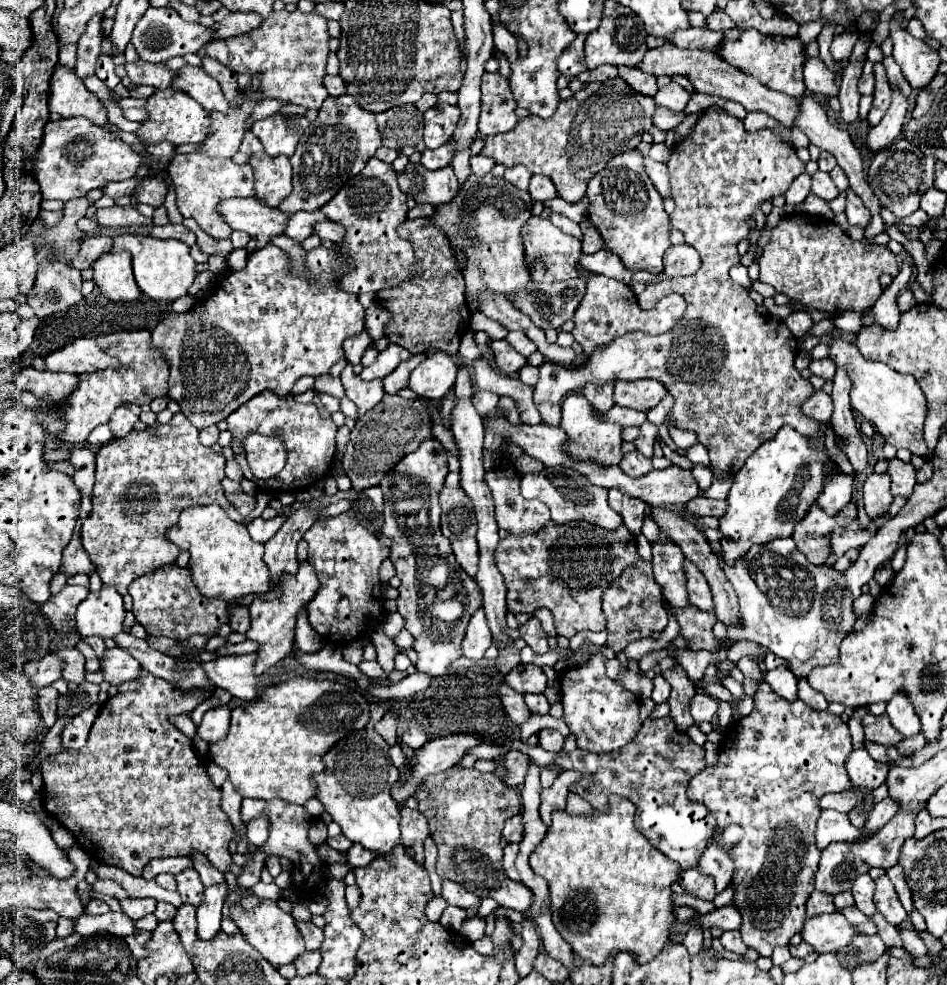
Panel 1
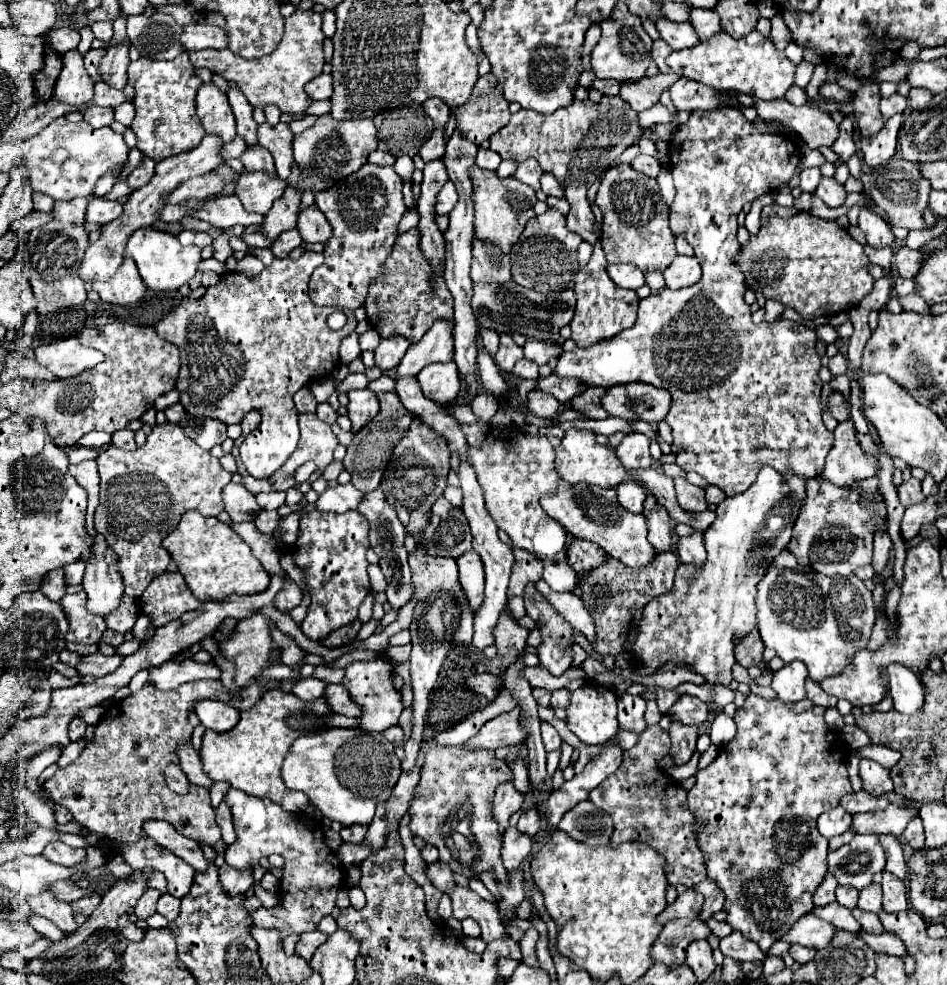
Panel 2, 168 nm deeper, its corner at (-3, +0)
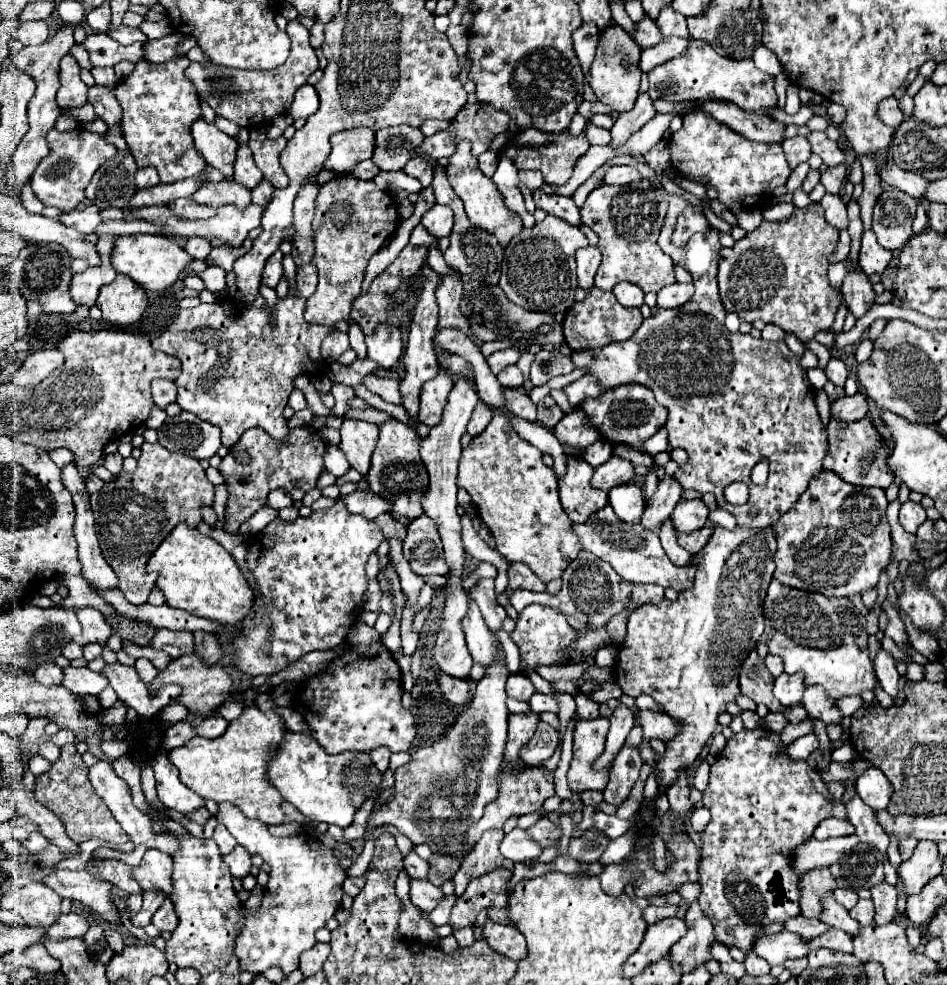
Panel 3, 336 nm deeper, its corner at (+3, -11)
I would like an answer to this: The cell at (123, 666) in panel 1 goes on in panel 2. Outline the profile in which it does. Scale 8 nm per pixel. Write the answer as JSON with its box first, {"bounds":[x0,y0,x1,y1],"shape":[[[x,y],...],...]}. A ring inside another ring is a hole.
{"bounds":[76,653,122,679],"shape":[[[94,653],[94,655],[80,657],[80,661],[76,665],[76,671],[82,677],[90,675],[90,677],[96,677],[98,679],[98,677],[104,677],[104,675],[116,671],[120,667],[120,663],[122,663],[122,657],[118,653],[116,655],[110,655],[110,657],[108,655],[102,655],[102,653]]]}

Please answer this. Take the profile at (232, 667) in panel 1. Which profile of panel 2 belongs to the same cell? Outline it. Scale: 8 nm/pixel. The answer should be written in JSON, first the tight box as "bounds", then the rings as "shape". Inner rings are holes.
{"bounds":[148,659,220,691],"shape":[[[168,659],[166,663],[158,667],[150,667],[148,671],[150,671],[148,683],[154,685],[158,691],[176,689],[182,683],[190,683],[196,679],[220,679],[220,669],[214,663],[200,665],[192,659],[184,659],[184,661]]]}

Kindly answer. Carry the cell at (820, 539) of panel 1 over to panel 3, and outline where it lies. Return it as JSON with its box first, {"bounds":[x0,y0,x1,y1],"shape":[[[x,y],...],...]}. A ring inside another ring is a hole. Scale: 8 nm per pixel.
{"bounds":[774,472,892,596],"shape":[[[820,472],[800,500],[774,524],[778,540],[774,578],[824,596],[850,596],[874,588],[892,552],[886,506],[882,488],[854,486],[834,472]]]}

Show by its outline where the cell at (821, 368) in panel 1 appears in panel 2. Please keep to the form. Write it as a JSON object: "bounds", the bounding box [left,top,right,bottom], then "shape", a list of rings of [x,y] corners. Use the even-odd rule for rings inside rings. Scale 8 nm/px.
{"bounds":[828,353,850,375],"shape":[[[838,353],[836,357],[832,357],[832,359],[830,359],[828,369],[832,371],[832,375],[840,375],[840,373],[848,373],[850,365],[848,365],[848,359],[846,359],[842,353]]]}

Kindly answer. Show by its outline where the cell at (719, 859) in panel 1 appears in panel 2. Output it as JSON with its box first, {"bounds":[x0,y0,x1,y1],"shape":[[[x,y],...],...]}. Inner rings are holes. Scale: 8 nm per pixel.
{"bounds":[694,879,724,923],"shape":[[[710,879],[698,883],[698,887],[694,887],[694,889],[704,895],[704,905],[702,905],[698,919],[706,923],[714,913],[718,913],[722,909],[724,895],[722,895],[722,891],[718,891],[718,887],[714,887],[714,883],[710,883]]]}

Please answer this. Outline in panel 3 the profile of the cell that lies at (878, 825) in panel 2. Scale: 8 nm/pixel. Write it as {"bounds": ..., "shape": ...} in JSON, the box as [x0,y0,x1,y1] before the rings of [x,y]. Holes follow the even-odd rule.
{"bounds":[794,836,858,874],"shape":[[[840,836],[840,838],[828,838],[828,840],[808,840],[800,844],[794,852],[794,868],[798,874],[806,874],[812,868],[818,866],[830,866],[838,862],[844,854],[848,854],[858,844],[858,836]]]}

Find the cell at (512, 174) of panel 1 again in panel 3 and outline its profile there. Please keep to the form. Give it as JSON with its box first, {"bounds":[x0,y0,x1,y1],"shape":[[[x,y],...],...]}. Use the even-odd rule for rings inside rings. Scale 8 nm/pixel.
{"bounds":[520,170,544,192],"shape":[[[520,170],[520,182],[522,182],[530,192],[538,190],[538,188],[544,184],[542,174],[540,174],[540,172],[534,172],[534,170]]]}

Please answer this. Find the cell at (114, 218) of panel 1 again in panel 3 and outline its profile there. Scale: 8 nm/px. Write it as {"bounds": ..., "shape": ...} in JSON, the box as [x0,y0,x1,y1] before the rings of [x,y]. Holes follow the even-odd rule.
{"bounds":[60,206,102,234],"shape":[[[86,206],[86,208],[76,208],[72,212],[60,214],[60,222],[76,228],[82,234],[94,234],[96,228],[102,224],[102,216],[96,206]]]}

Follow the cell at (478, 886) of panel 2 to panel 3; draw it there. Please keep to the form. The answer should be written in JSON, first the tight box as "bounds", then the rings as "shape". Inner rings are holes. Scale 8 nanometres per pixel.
{"bounds":[452,830,504,894],"shape":[[[486,830],[482,834],[482,838],[476,842],[474,850],[468,854],[468,858],[462,860],[460,870],[452,878],[454,894],[464,894],[464,890],[472,878],[478,878],[478,876],[502,866],[502,854],[498,850],[498,844],[502,838],[504,838],[504,830]]]}

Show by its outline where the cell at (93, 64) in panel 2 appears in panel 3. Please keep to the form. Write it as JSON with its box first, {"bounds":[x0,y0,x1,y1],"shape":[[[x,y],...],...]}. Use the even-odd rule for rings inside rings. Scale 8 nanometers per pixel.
{"bounds":[84,34,146,66],"shape":[[[92,34],[84,42],[84,48],[90,52],[92,66],[114,66],[120,60],[130,60],[136,64],[144,60],[144,46],[146,42],[122,46],[106,34]]]}

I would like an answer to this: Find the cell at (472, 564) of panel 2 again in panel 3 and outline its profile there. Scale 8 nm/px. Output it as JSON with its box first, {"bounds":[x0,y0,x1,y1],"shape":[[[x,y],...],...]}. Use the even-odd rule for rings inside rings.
{"bounds":[462,594,496,666],"shape":[[[468,594],[468,614],[464,616],[462,630],[466,634],[466,644],[468,644],[468,650],[474,658],[474,662],[480,662],[482,666],[490,666],[492,660],[496,658],[494,636],[486,628],[484,618],[470,594]]]}

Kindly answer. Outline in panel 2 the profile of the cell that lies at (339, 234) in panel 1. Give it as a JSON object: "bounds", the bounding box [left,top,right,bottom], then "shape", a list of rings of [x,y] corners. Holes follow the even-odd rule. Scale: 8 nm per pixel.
{"bounds":[298,205,330,243],"shape":[[[310,205],[298,215],[298,231],[304,243],[326,243],[330,239],[330,223],[318,211],[316,205]]]}

